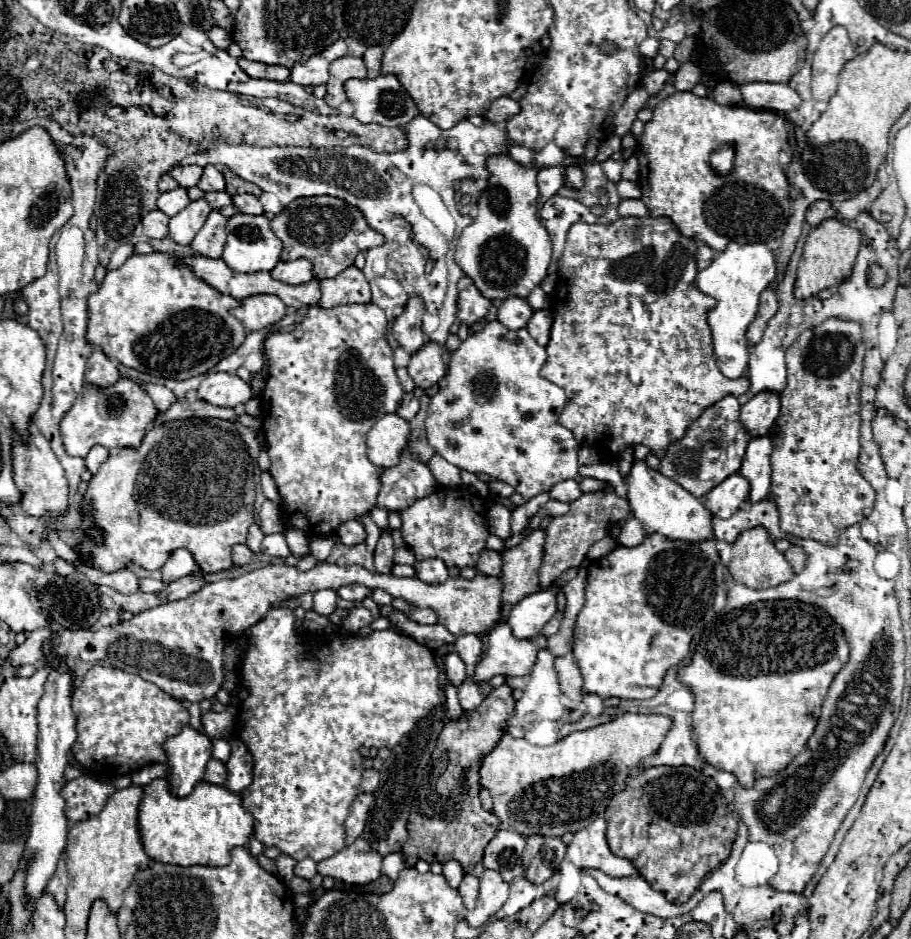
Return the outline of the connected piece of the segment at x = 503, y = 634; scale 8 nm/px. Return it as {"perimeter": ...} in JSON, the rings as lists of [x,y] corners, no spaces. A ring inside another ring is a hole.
{"perimeter":[[[500,622],[488,636],[488,650],[474,670],[478,684],[488,682],[492,676],[526,676],[534,668],[538,646],[534,640],[520,640],[512,634],[508,622]]]}

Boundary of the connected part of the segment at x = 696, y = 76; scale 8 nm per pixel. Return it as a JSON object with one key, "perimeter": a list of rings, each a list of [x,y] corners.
{"perimeter":[[[686,62],[680,66],[680,70],[674,74],[674,86],[678,90],[692,90],[700,82],[700,70],[694,62]]]}

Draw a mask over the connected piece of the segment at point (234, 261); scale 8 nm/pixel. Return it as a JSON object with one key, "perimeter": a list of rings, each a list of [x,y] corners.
{"perimeter":[[[238,214],[228,218],[226,224],[228,242],[224,246],[222,260],[238,272],[262,272],[272,270],[280,262],[282,254],[282,242],[270,228],[270,220],[266,216],[250,216],[250,214]]]}

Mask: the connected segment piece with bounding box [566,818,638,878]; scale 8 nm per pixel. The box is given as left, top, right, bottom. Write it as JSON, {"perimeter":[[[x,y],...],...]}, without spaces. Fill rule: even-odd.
{"perimeter":[[[596,818],[592,824],[574,834],[566,860],[578,868],[596,868],[612,878],[628,878],[638,874],[630,860],[618,858],[610,852],[606,844],[606,822],[602,818]]]}

